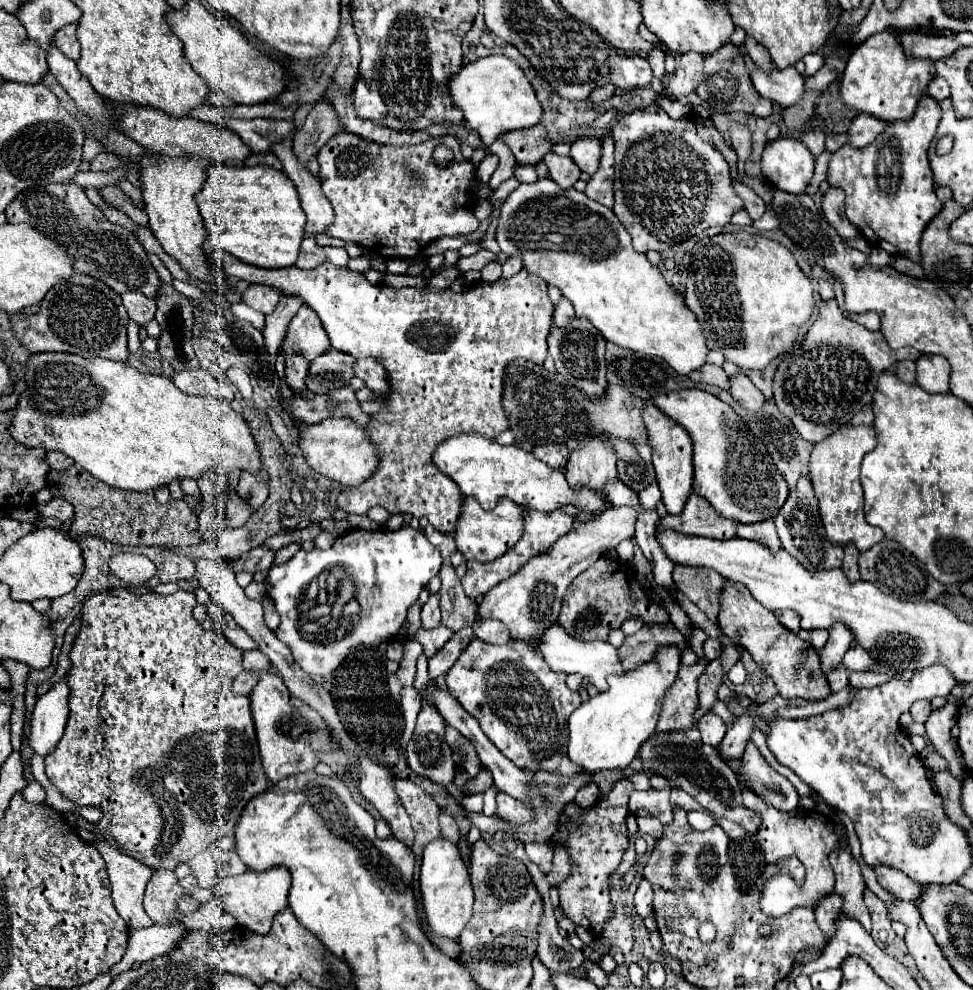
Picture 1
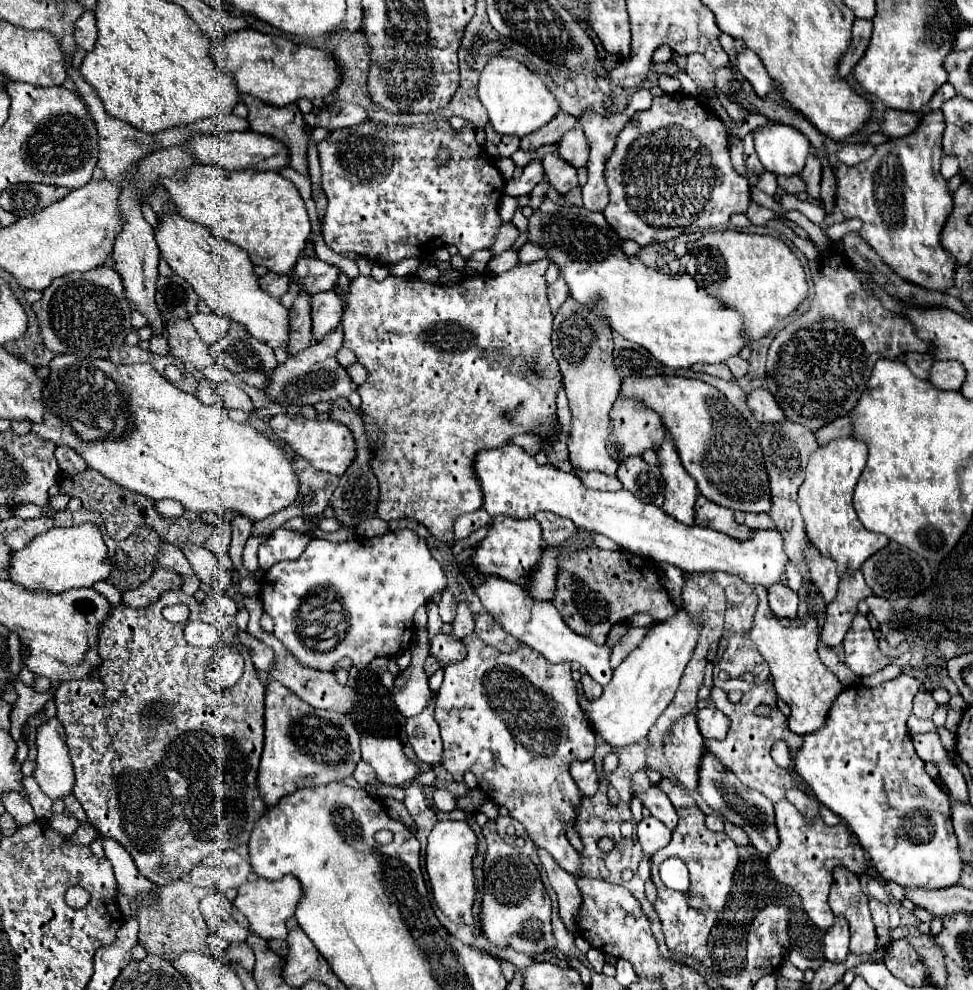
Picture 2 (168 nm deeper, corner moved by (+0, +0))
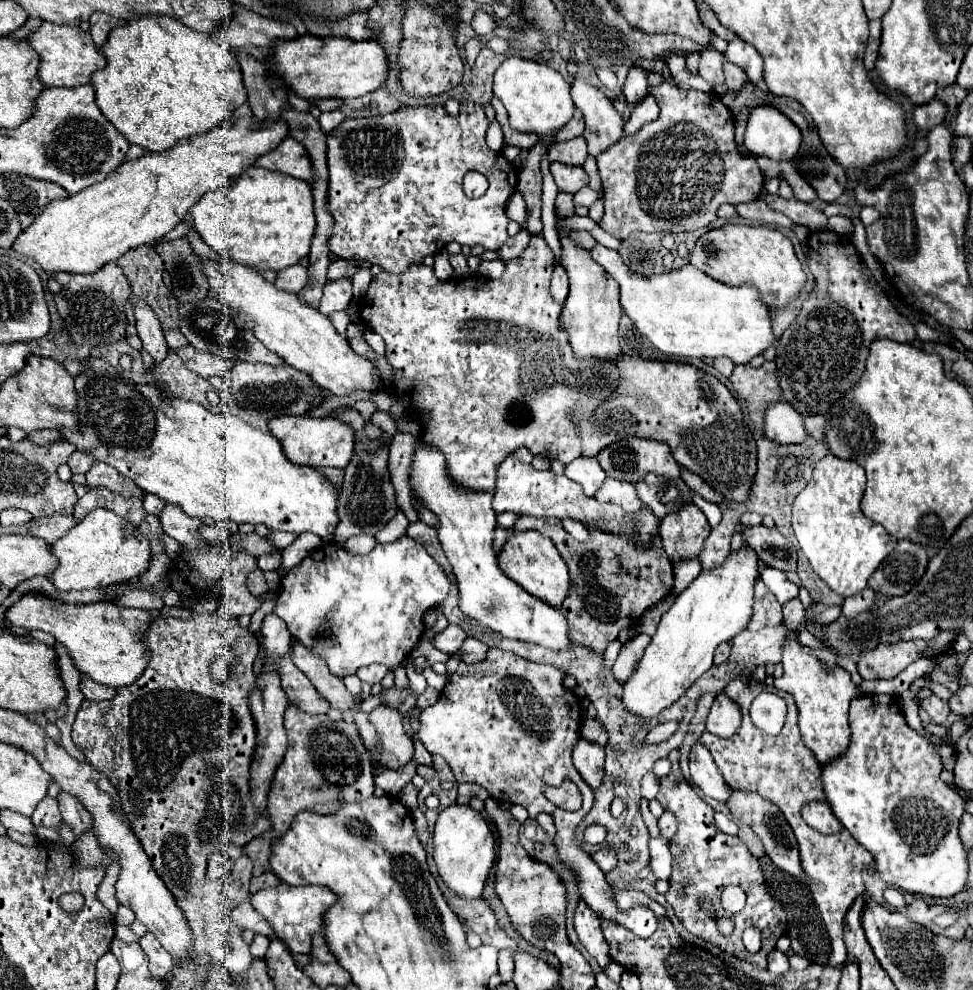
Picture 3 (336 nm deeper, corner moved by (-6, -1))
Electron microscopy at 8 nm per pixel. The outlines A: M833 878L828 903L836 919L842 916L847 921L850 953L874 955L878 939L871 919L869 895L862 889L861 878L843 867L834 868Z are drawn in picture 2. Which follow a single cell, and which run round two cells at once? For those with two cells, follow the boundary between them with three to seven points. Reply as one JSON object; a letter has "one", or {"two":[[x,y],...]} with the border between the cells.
{"A":"one"}

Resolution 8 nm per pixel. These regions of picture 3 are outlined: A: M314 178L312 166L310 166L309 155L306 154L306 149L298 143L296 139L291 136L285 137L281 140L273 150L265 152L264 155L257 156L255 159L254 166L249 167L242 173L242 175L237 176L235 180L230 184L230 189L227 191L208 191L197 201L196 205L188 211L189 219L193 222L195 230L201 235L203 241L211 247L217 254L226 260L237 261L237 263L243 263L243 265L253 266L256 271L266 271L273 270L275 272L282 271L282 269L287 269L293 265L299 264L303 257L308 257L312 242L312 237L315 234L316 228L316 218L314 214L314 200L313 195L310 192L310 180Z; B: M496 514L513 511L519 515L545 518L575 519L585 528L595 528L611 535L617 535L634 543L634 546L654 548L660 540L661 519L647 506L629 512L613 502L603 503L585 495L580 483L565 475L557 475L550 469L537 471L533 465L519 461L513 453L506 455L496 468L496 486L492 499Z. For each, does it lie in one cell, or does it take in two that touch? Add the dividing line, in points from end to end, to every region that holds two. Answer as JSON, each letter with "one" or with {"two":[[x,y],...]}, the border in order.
{"A":{"two":[[253,166],[285,172],[309,182]]},"B":"one"}

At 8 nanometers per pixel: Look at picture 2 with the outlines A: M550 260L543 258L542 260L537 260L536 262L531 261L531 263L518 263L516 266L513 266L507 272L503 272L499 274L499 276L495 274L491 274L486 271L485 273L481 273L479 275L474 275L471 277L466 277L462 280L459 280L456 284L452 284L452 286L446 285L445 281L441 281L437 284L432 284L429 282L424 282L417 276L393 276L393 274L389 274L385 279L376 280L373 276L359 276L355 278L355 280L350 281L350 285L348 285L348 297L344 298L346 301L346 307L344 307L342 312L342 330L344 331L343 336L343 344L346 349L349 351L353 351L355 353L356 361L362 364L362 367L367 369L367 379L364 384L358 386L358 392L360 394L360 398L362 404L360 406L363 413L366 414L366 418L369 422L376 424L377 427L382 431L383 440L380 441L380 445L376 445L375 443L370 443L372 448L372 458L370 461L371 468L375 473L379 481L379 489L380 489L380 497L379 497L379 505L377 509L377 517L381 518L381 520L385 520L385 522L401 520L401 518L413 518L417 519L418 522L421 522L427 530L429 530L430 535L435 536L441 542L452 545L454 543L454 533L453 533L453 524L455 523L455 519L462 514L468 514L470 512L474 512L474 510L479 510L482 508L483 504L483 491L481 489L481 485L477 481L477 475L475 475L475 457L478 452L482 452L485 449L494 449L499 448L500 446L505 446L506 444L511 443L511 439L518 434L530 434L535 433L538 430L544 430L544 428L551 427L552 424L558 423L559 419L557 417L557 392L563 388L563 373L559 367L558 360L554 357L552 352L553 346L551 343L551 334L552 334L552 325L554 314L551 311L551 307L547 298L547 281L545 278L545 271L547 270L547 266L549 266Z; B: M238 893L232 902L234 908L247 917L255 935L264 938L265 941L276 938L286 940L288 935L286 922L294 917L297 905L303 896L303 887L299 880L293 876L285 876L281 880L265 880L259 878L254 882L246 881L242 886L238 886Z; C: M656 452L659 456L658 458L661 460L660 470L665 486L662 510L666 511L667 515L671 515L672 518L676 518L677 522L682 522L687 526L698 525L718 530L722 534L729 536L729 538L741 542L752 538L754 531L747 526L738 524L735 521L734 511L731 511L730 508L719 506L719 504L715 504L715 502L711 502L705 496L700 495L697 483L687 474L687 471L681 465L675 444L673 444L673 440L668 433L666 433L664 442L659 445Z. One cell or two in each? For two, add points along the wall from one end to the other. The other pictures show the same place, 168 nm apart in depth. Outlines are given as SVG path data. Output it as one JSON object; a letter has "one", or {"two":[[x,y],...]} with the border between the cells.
{"A":"one","B":"one","C":{"two":[[700,495],[695,500],[696,524]]}}

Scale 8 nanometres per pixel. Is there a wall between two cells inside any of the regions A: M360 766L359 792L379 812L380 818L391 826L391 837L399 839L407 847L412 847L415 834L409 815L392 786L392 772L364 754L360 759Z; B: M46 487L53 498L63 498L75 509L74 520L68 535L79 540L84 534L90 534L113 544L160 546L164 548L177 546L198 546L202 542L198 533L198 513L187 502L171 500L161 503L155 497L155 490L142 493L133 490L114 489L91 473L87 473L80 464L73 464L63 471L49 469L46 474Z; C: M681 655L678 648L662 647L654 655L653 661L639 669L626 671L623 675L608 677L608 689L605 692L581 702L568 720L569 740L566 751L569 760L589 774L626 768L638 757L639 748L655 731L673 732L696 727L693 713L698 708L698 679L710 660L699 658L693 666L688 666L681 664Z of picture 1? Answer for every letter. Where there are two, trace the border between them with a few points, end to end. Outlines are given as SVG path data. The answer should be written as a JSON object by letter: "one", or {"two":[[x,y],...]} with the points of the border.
{"A":"one","B":"one","C":{"two":[[680,662],[674,679],[662,696],[662,703],[655,724],[656,730]]}}

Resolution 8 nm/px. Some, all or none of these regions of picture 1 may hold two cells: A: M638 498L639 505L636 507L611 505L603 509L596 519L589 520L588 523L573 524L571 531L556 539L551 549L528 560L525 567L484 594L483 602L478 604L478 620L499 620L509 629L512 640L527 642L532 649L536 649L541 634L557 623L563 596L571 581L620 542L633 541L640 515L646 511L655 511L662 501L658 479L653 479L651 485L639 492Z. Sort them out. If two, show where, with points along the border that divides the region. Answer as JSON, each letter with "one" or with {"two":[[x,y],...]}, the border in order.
{"A":"one"}

